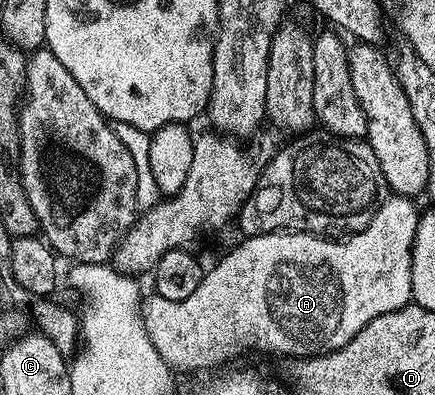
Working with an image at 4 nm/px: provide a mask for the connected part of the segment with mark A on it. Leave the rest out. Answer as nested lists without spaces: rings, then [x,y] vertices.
[[[393,195],[385,200],[375,213],[373,219],[368,220],[365,230],[355,231],[344,236],[342,243],[336,243],[325,235],[310,235],[307,231],[276,231],[275,233],[263,233],[262,235],[250,235],[242,238],[238,247],[233,247],[213,268],[206,270],[199,281],[199,289],[191,293],[191,297],[183,297],[183,301],[167,301],[167,297],[159,297],[156,293],[150,294],[141,304],[141,320],[147,329],[147,337],[151,337],[151,345],[163,357],[163,361],[171,369],[181,371],[201,371],[204,367],[213,367],[227,359],[245,351],[248,347],[258,347],[261,351],[274,351],[277,355],[289,355],[288,357],[308,357],[311,355],[326,355],[351,341],[367,321],[375,321],[383,313],[391,313],[395,309],[403,309],[410,306],[412,300],[411,267],[412,245],[416,235],[419,208],[412,198],[403,195]]]

